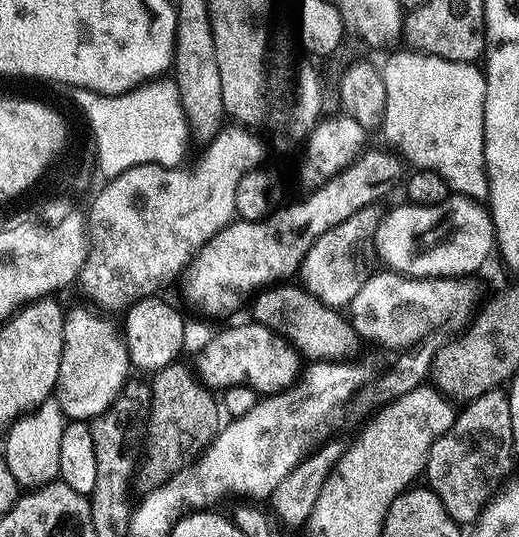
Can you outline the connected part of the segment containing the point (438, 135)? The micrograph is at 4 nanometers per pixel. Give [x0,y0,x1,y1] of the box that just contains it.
[382,47,490,200]

